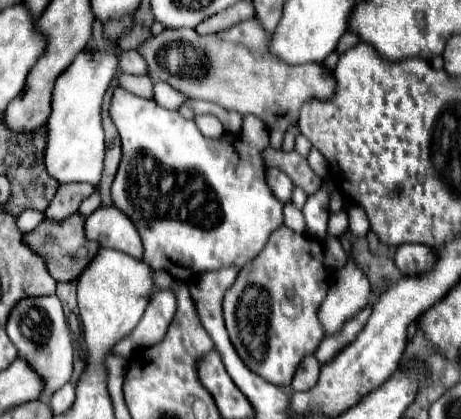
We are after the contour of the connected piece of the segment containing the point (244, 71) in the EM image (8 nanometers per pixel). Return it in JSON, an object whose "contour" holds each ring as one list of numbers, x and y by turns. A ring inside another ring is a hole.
{"contour":[[248,19,248,21,242,21,242,23,234,25,232,29,226,29,226,31,214,33,214,35,198,35,194,29,166,29,160,35,154,35,154,37,148,37,146,41,142,41,138,45,138,53,144,57,146,67,148,67,148,75,154,81,164,81,164,83,172,85,176,91,184,93,186,97,202,99,202,101,212,101,212,103,224,107,226,111,236,111,240,115,256,115,256,117,260,117,268,125,270,145,274,149,282,149,284,133,298,119,298,113,300,113,300,107,304,105,304,101,308,101,312,97,322,99,322,101,332,97,334,79,332,79,332,73,326,73,320,63,288,65,288,63,276,59,274,55,268,53,268,47,266,47,268,39,270,39,270,35,258,25,258,21],[170,39,178,39,180,43,190,43,198,51,198,55,202,55,202,61,200,61,202,65,198,67,198,75,182,75,180,77,180,75,172,75,164,67,160,67,158,51,162,47,166,47,166,43,170,43]]}

